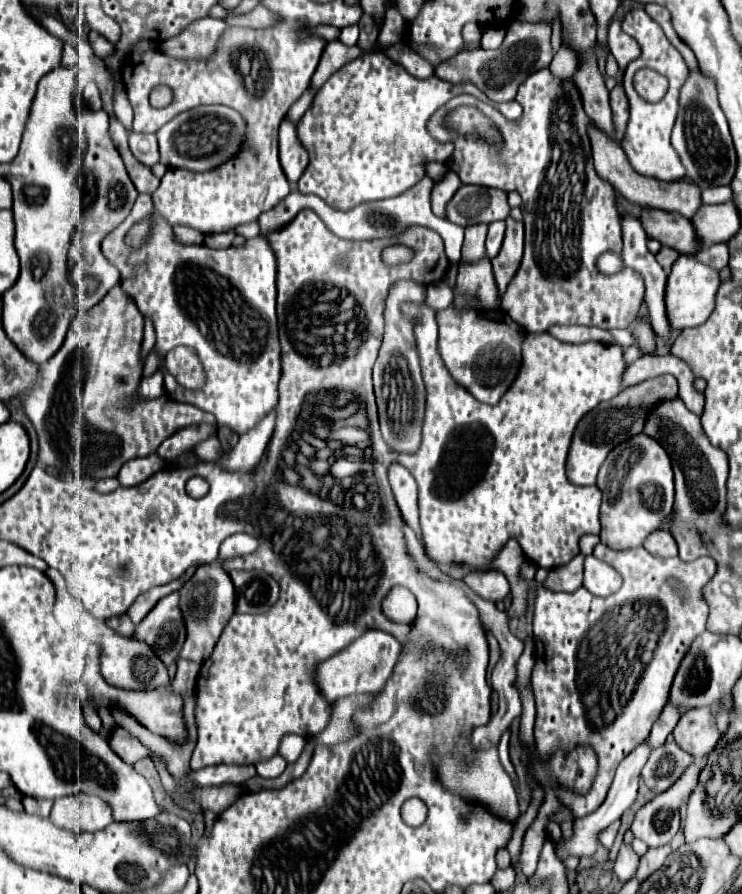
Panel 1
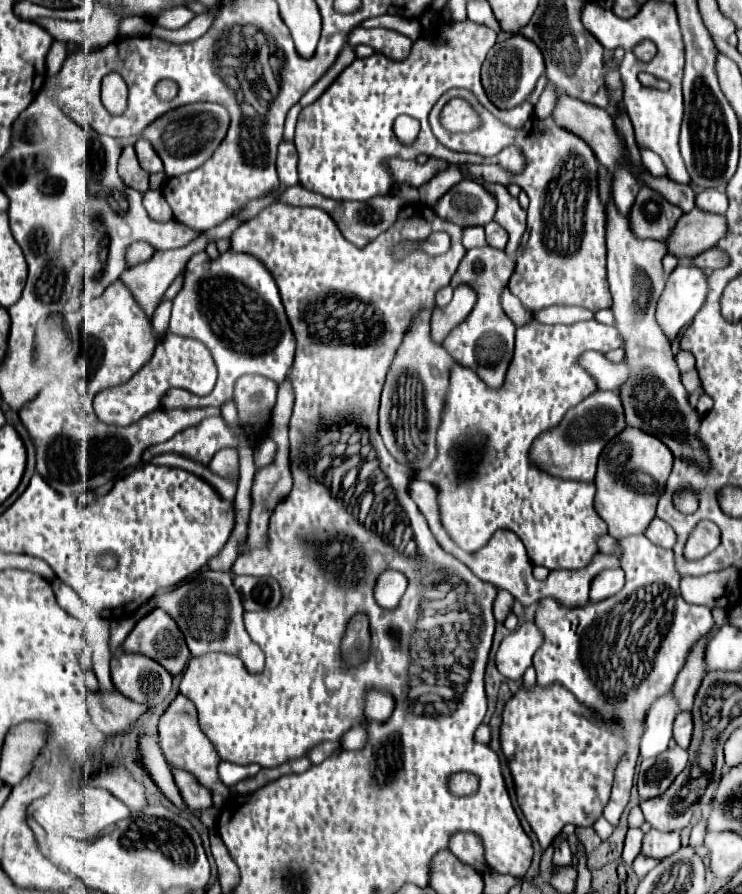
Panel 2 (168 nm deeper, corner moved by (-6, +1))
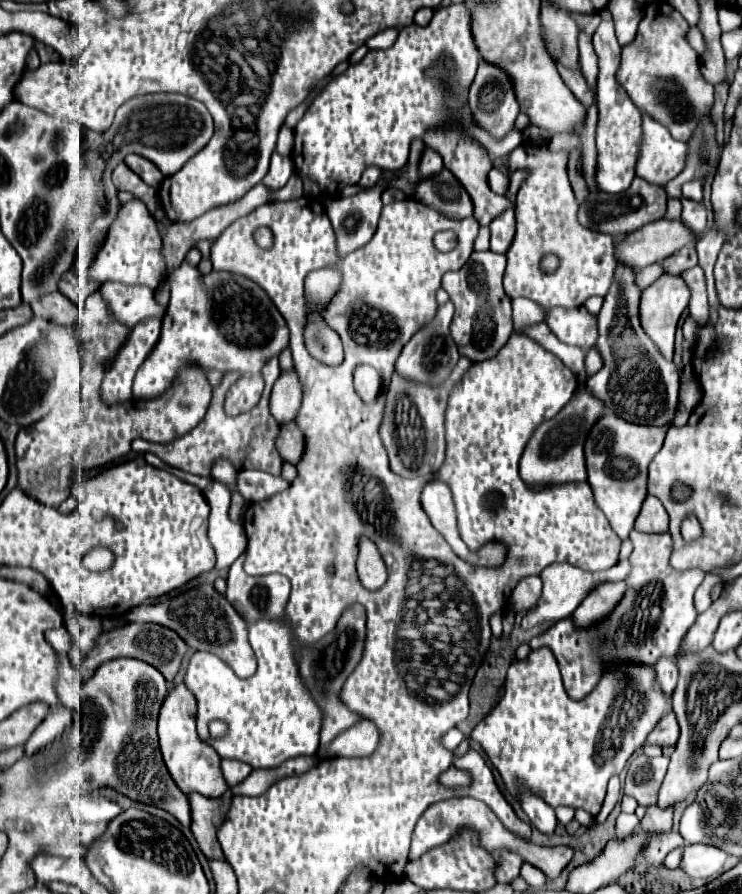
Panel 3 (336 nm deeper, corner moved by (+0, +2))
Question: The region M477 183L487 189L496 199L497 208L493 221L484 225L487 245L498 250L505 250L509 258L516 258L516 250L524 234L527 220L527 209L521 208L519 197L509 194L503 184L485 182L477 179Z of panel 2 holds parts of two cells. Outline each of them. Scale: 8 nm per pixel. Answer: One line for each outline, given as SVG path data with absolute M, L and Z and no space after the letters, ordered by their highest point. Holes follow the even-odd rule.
M477 179L476 182L484 186L496 199L497 208L493 221L508 231L509 240L505 252L509 258L515 259L521 237L527 228L527 209L521 208L519 197L514 198L509 194L507 187L503 184L485 182L480 179Z
M490 221L484 225L487 245L498 250L505 250L509 240L508 231L500 224Z

